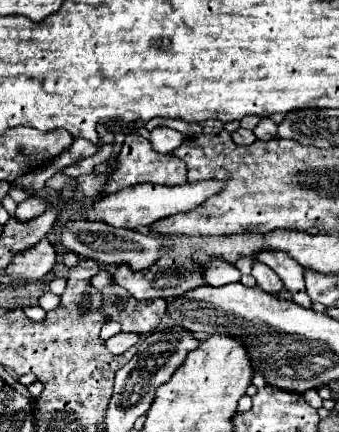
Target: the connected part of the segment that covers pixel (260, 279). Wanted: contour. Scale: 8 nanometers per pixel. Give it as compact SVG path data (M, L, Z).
M255 260L253 264L253 278L257 280L257 286L259 288L265 288L269 294L275 294L275 296L283 296L285 294L285 288L283 288L283 282L279 280L279 276L267 268L267 264Z

